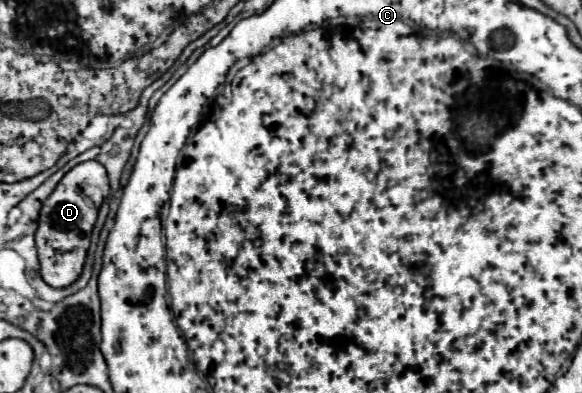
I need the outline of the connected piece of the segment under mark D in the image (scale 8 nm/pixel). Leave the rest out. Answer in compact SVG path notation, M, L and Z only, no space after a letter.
M84 161L74 165L56 185L52 195L44 201L38 219L36 247L40 257L40 275L52 287L68 287L74 283L84 267L84 259L90 247L90 233L98 217L98 209L104 195L110 193L108 175L96 161Z

